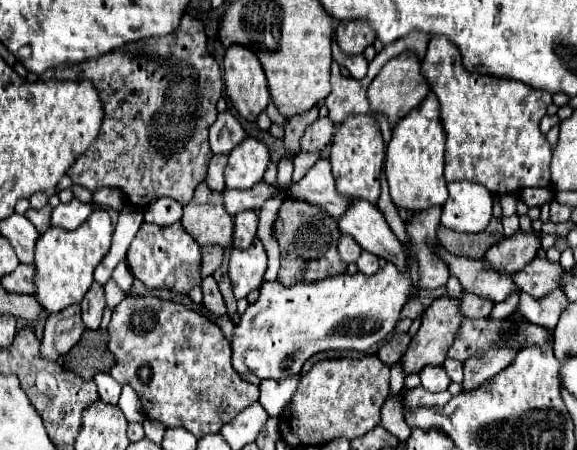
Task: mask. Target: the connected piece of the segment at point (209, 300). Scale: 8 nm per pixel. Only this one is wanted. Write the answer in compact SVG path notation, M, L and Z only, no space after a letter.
M214 277L202 279L202 303L214 315L226 315L226 305L224 305L224 299L220 295L220 289L218 289Z

